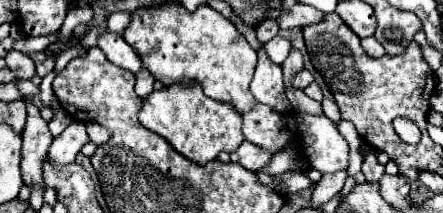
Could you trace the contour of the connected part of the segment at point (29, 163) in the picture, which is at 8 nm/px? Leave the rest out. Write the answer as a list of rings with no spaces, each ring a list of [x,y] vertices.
[[[23,97],[23,101],[27,105],[27,123],[25,123],[25,129],[23,129],[21,171],[23,171],[25,185],[33,187],[35,183],[43,181],[41,163],[47,155],[47,149],[53,141],[53,135],[47,127],[47,121],[39,113],[39,107],[29,97]]]

